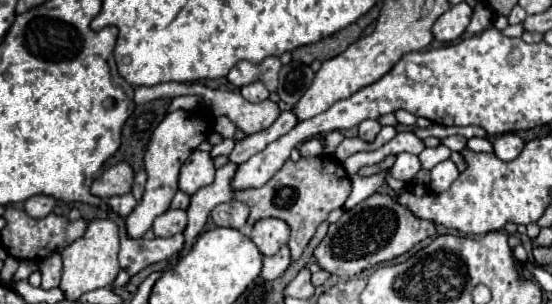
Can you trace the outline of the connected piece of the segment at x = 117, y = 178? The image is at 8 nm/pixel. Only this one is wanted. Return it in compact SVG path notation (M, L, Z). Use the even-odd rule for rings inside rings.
M118 162L114 166L108 166L100 178L94 180L90 192L100 198L110 198L118 194L128 194L132 190L132 180L134 180L134 170L130 168L128 162Z

